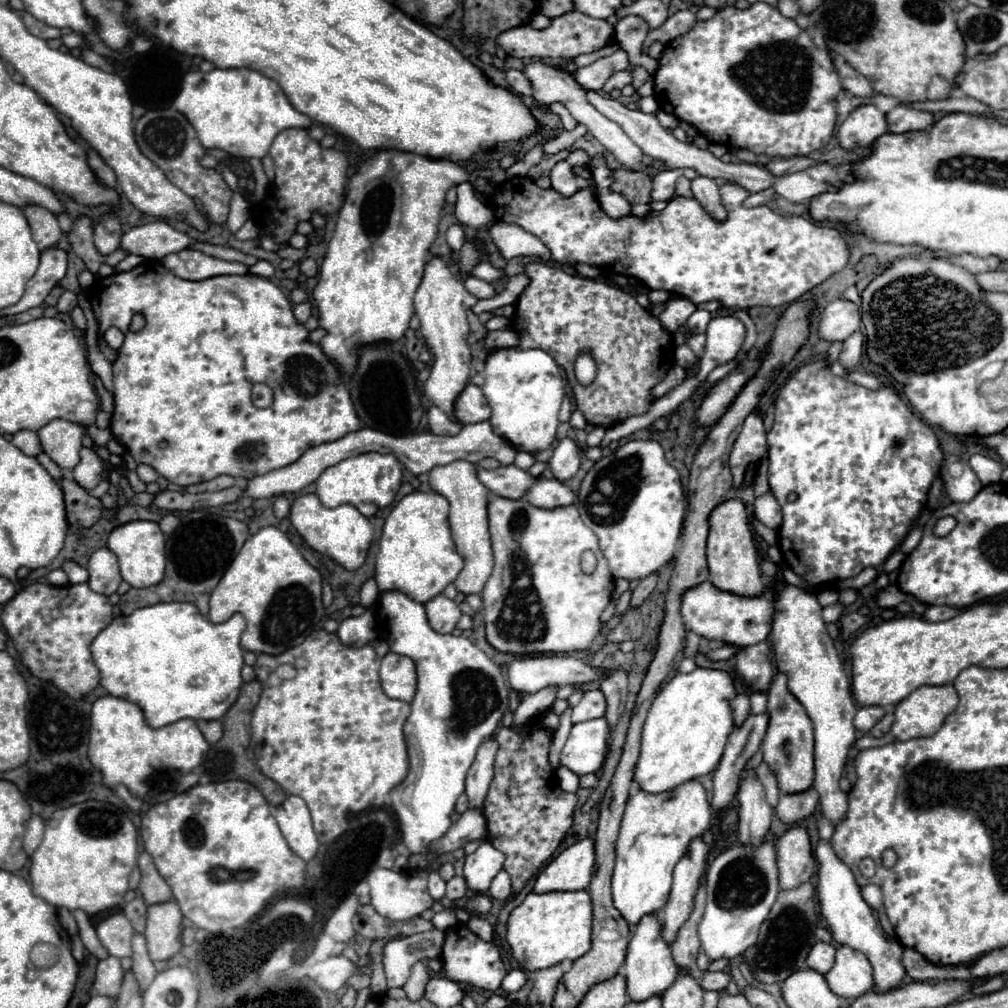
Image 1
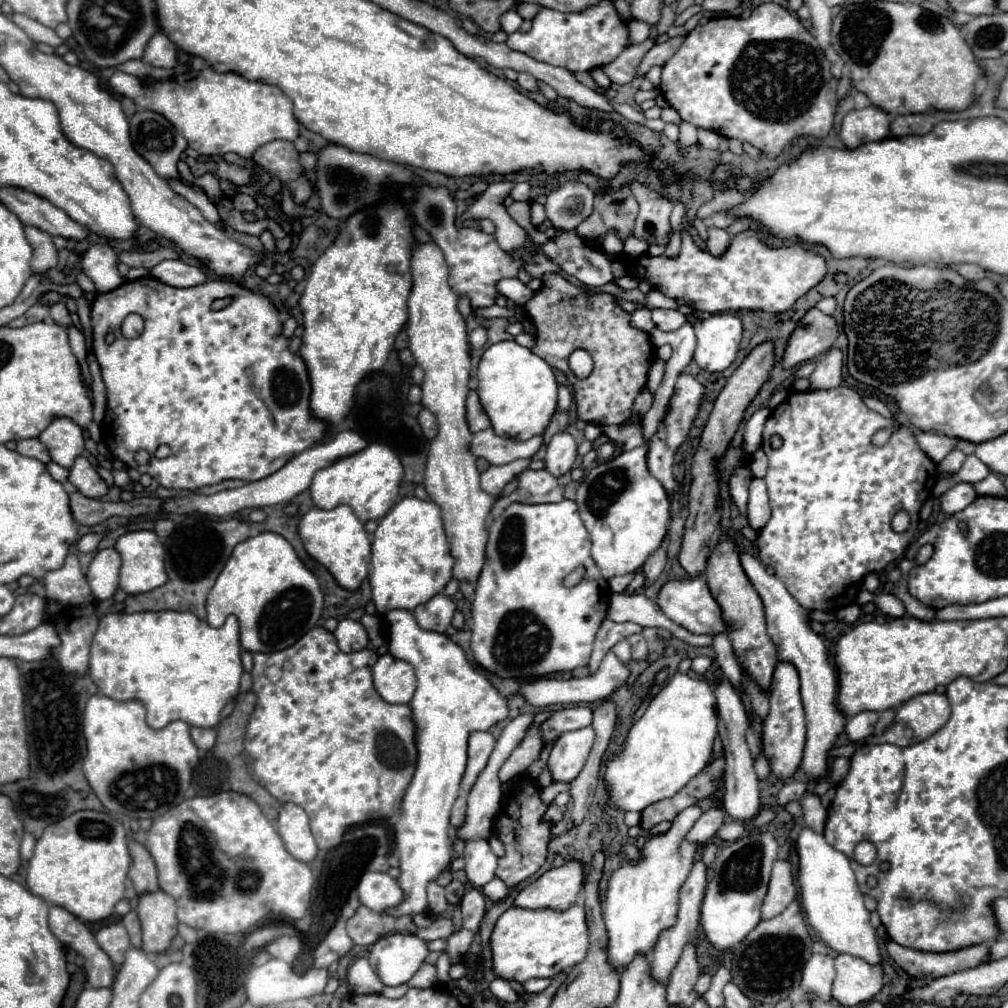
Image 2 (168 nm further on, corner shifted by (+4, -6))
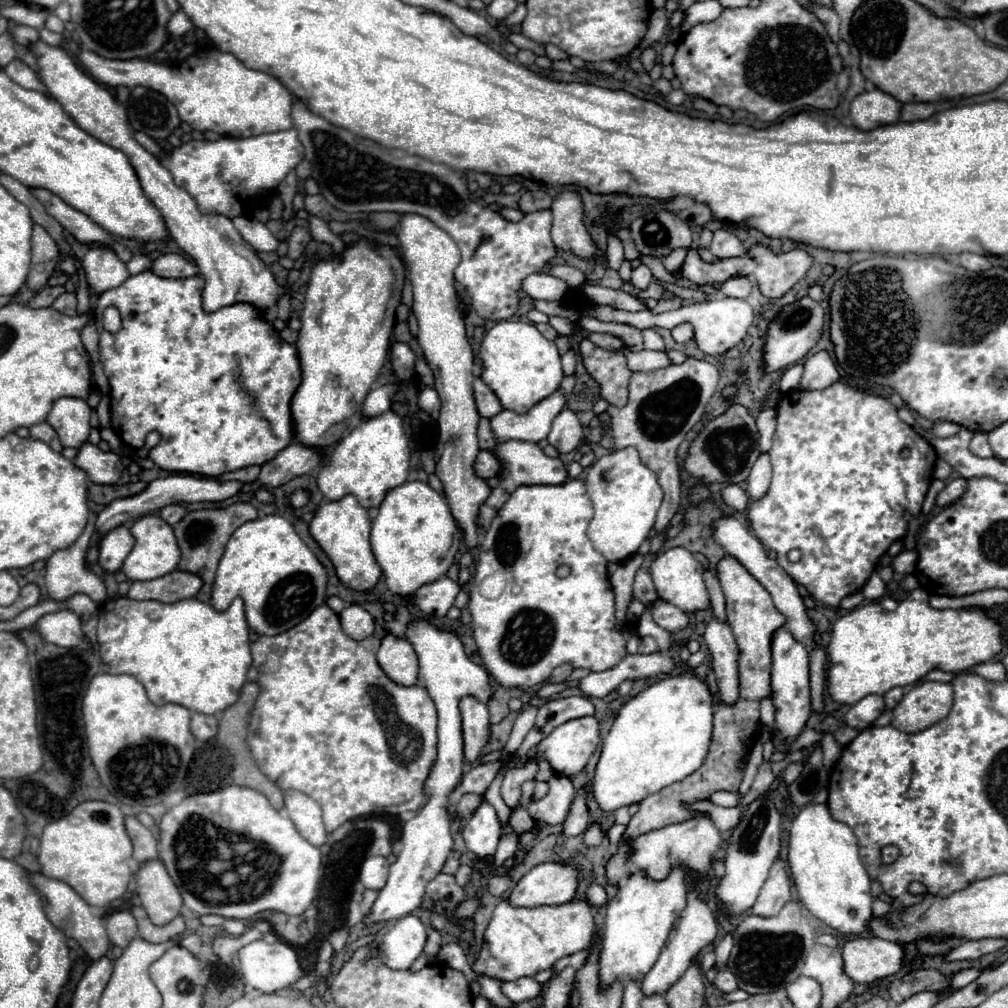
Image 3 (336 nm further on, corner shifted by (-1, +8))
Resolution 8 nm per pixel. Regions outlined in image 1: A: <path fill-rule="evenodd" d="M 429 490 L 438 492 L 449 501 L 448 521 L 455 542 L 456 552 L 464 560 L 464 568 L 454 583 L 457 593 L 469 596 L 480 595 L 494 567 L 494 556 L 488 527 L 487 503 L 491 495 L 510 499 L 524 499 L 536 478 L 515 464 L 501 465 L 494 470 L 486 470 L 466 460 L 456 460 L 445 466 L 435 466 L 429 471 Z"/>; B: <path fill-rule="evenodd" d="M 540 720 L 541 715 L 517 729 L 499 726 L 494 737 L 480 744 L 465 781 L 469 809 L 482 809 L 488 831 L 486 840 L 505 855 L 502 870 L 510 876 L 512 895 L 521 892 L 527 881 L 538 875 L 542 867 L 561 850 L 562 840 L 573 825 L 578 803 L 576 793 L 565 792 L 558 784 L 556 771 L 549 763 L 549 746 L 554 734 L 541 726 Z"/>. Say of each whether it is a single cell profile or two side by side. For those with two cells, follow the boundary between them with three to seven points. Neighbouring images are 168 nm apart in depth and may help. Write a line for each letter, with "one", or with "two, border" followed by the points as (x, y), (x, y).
A: two, border (475, 465), (474, 468), (478, 480), (491, 494)
B: two, border (494, 736), (497, 750), (493, 762), (493, 776), (482, 808)

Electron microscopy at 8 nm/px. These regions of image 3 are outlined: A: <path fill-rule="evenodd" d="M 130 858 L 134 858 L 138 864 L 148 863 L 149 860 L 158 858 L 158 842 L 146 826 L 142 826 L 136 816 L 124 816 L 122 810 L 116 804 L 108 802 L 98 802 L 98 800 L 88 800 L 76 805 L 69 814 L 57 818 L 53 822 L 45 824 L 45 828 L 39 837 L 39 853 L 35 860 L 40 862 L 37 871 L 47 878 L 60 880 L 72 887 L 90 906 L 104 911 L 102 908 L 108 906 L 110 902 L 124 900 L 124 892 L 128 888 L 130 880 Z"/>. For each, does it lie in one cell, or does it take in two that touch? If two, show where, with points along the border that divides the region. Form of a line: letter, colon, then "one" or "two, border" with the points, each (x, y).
A: two, border (125, 817), (125, 830), (132, 844), (132, 857)

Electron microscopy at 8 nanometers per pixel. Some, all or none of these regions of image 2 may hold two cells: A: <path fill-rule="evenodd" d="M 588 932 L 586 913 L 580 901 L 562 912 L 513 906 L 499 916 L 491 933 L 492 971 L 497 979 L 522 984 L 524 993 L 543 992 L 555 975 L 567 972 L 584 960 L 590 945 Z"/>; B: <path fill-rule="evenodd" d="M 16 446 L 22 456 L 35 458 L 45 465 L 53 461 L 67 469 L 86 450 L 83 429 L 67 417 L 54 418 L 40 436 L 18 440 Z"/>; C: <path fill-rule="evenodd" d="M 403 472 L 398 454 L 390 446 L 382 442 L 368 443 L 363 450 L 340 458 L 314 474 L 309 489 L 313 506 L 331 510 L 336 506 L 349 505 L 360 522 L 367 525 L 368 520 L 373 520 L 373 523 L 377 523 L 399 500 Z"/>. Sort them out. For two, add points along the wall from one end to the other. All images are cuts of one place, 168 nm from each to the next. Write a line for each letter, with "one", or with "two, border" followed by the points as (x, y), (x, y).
A: two, border (551, 979), (549, 977), (532, 978), (522, 985)
B: two, border (38, 436), (39, 441), (48, 450), (52, 460)
C: one

